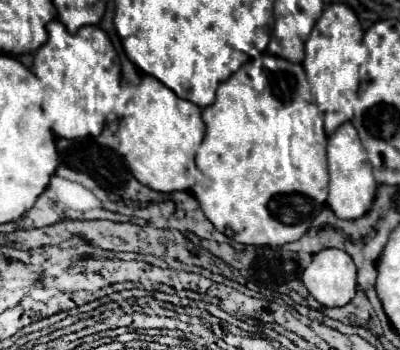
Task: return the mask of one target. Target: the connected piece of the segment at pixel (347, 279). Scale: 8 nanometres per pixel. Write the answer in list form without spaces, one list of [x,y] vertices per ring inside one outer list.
[[[325,248],[303,272],[303,284],[323,306],[345,306],[357,294],[357,268],[349,254]]]

